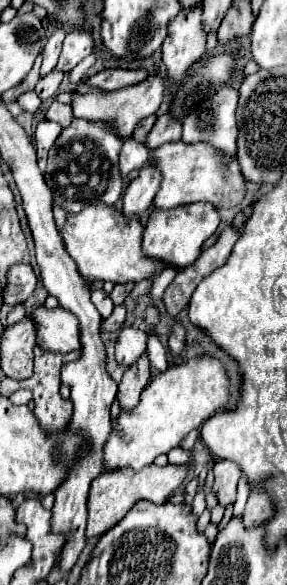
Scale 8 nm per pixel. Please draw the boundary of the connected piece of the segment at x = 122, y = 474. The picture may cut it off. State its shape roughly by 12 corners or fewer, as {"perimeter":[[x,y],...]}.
{"perimeter":[[187,465],[103,471],[85,533],[103,535],[141,499],[165,503]]}

